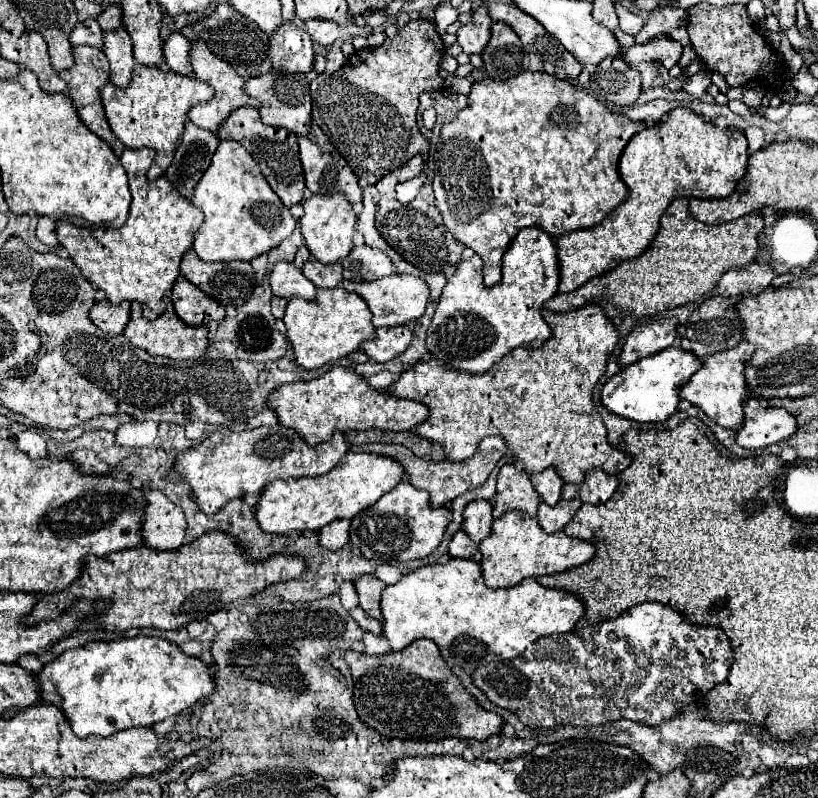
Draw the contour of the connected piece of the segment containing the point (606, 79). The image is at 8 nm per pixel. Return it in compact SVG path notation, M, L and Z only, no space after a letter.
M611 57L603 59L595 71L593 79L589 79L591 91L605 97L615 105L631 105L637 101L641 93L641 77L629 63Z

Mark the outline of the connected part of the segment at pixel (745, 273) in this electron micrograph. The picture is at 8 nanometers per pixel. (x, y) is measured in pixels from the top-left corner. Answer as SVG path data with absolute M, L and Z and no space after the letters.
M749 263L743 267L729 269L717 283L717 291L721 297L747 297L759 295L765 287L769 287L773 279L773 271L769 263Z

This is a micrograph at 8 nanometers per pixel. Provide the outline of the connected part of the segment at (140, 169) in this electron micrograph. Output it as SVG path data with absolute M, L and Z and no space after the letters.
M143 147L143 149L125 149L121 159L119 159L121 165L125 167L127 175L129 175L129 189L131 189L131 195L133 195L129 217L127 217L123 227L119 227L119 229L77 227L69 221L55 221L57 239L59 239L61 247L67 249L69 257L79 267L81 275L89 283L93 283L95 287L103 289L107 299L115 305L119 305L121 301L139 301L143 311L149 313L147 315L149 319L157 319L157 315L161 315L165 311L163 295L177 281L181 257L185 255L185 251L191 249L193 231L197 231L199 225L203 223L203 213L199 209L195 209L189 199L179 195L179 191L175 191L175 187L165 177L159 177L155 181L147 179L145 173L147 173L153 157L155 157L155 151L151 151L149 147Z

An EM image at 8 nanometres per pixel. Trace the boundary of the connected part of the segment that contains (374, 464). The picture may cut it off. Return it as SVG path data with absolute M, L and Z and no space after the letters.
M347 453L339 465L321 477L267 483L255 505L255 517L265 533L287 535L293 531L319 531L335 519L351 519L363 509L375 505L379 497L401 483L401 479L403 471L399 471L391 459L379 459L379 455L365 453Z

